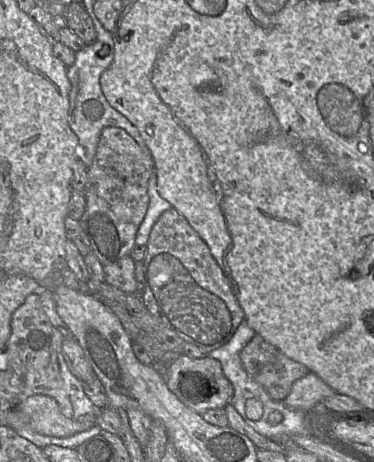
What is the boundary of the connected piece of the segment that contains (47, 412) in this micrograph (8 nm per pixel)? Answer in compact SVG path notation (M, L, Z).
M44 395L26 398L4 414L2 422L13 430L29 429L42 435L59 438L88 430L96 424L83 424L64 417L57 402Z

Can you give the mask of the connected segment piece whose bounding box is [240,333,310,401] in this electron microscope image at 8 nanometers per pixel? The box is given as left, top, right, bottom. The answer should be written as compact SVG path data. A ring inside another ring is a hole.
M257 333L243 347L240 358L249 376L261 384L274 400L284 401L294 382L310 372L305 365L290 359Z

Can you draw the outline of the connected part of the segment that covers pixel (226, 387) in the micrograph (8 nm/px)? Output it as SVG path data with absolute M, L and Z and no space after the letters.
M182 354L162 375L167 387L178 399L200 415L210 409L225 408L234 394L233 385L225 376L220 362L210 356L191 358Z

